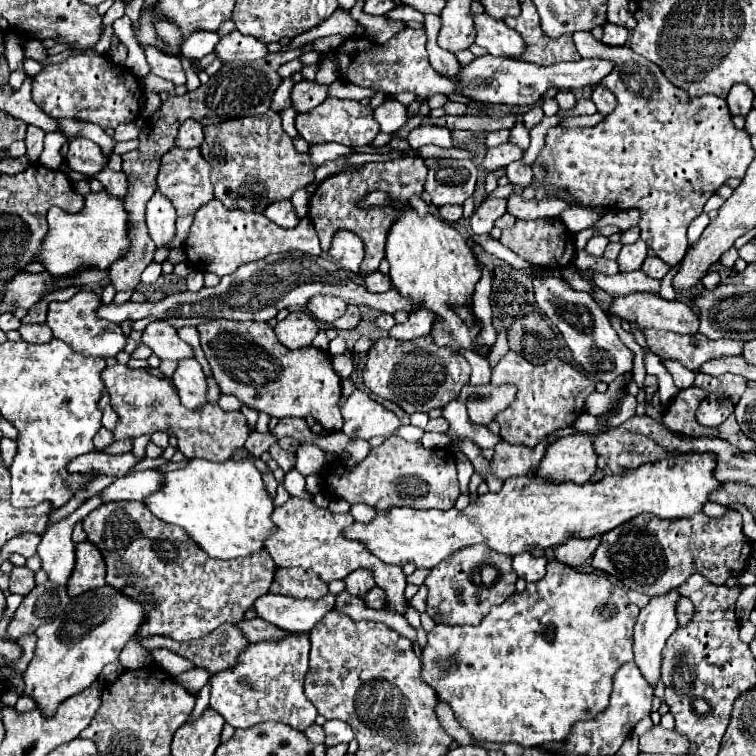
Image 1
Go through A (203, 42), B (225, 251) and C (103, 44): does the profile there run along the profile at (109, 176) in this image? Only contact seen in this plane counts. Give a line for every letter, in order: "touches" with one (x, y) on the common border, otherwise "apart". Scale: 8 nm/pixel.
A: apart
B: apart
C: apart

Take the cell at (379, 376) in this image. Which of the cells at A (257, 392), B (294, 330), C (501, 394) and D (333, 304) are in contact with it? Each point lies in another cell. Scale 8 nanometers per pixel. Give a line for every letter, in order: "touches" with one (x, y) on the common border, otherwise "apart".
A: apart
B: apart
C: touches (461, 389)
D: apart

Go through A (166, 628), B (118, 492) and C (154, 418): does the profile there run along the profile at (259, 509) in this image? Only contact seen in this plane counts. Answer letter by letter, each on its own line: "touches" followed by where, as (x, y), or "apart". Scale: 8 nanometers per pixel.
A: touches (193, 539)
B: touches (159, 489)
C: touches (210, 460)

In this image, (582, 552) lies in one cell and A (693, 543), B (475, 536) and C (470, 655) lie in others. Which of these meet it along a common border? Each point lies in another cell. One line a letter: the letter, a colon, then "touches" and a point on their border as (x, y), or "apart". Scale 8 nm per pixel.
A: touches (596, 548)
B: touches (576, 537)
C: touches (567, 565)

